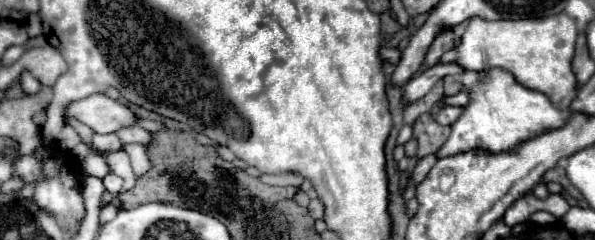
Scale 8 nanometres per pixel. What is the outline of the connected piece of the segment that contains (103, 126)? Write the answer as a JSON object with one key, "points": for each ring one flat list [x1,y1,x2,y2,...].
{"points":[[100,93,70,103,66,115,76,117,96,133,116,133,118,129,132,127,138,121,130,107]]}

